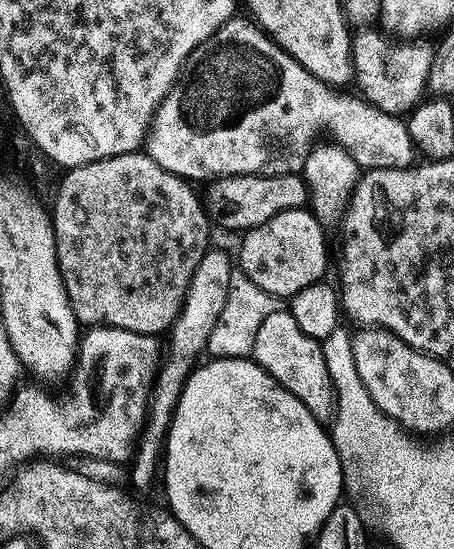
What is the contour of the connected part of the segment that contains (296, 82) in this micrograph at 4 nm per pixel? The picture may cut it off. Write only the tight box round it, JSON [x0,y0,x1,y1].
[145,19,417,179]

